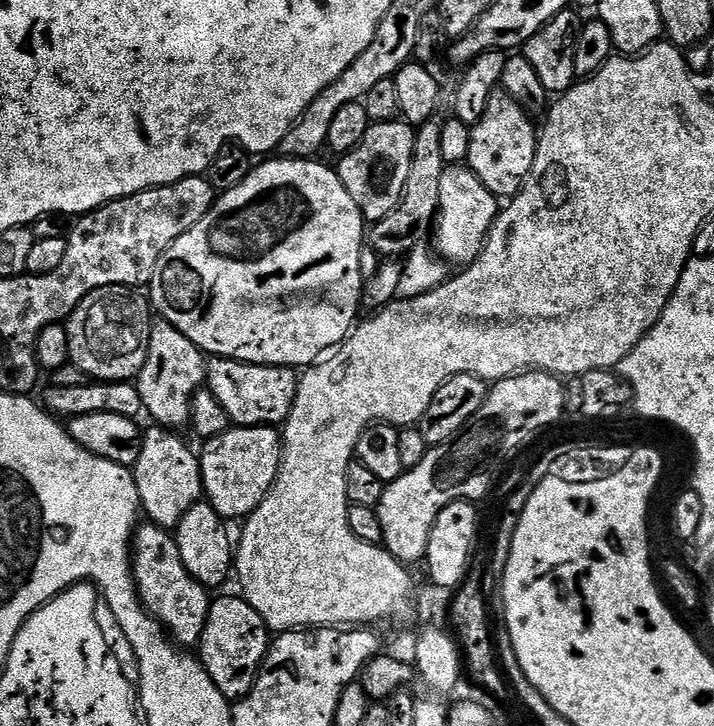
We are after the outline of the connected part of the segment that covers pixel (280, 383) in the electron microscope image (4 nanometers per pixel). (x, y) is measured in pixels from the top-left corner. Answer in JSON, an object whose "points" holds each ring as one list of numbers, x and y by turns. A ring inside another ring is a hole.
{"points":[[224,356,209,359,206,364,207,388,214,394,214,398,218,398,218,402,222,404,222,410,226,410,229,421,233,425,246,428,253,428,259,424,283,425,294,406,297,379,297,369,279,368,273,364,247,364,241,360,227,360]]}

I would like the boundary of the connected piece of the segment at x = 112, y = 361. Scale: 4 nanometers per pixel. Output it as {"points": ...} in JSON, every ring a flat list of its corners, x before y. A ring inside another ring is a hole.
{"points":[[99,288,86,298,72,311,66,321,68,337,70,338,70,363,78,366,93,381,126,380,135,381,140,375,142,366,148,357,150,334,154,323,154,309,147,299,140,297,139,291,130,288]]}

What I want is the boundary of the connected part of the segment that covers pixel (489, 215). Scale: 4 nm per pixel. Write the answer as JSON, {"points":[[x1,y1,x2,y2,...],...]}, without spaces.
{"points":[[448,166,442,174,442,186,438,189,438,210,434,225,434,251,441,260,449,265,467,266,473,264,484,248,484,241,488,238,488,231,497,218,498,198,467,166]]}

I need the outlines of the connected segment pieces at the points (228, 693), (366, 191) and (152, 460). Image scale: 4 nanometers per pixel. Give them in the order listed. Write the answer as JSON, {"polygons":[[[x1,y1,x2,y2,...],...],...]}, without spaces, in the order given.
{"polygons":[[[239,595,220,596,217,600,215,597,208,605,206,626,198,645,198,659,224,697,235,702,250,694,260,667,264,664,269,643,270,630]],[[397,118,381,124,369,123,366,138,354,146,354,150,339,157,338,171,342,186,350,190,350,198,358,202,365,221,375,222,386,218,390,210,398,206,402,190,406,190,406,178,410,178,410,162,414,162,416,128]],[[152,426,152,429,145,431,142,435,142,450,138,454,138,462,134,469,136,485,138,486,138,498,143,515,151,523,156,524,159,528,174,530,178,522,182,522,182,514,190,510,190,506,201,503,204,496,204,483,200,473,200,457,186,441,180,437,179,431,171,428,161,428]]]}

